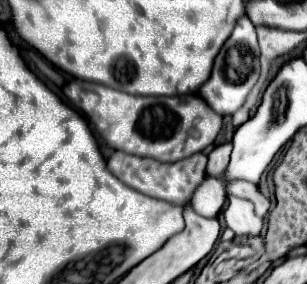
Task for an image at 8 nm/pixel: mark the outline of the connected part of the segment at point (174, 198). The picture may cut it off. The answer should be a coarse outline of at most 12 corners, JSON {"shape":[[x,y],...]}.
{"shape":[[114,152],[108,170],[150,198],[188,204],[206,154],[162,164]]}

